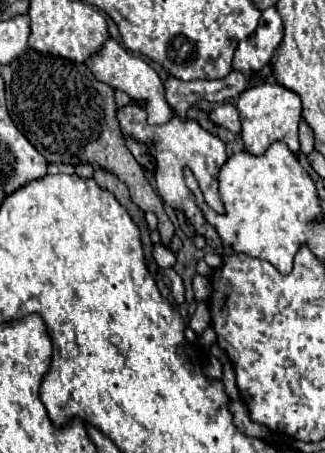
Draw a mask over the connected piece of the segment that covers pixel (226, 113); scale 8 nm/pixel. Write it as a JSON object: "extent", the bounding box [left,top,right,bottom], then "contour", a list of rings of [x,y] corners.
{"extent":[209,103,241,133],"contour":[[[223,103],[219,107],[215,107],[211,113],[209,113],[209,119],[219,125],[219,127],[225,127],[229,129],[231,133],[239,133],[241,131],[241,123],[239,123],[239,113],[235,109],[235,105],[231,103]]]}

